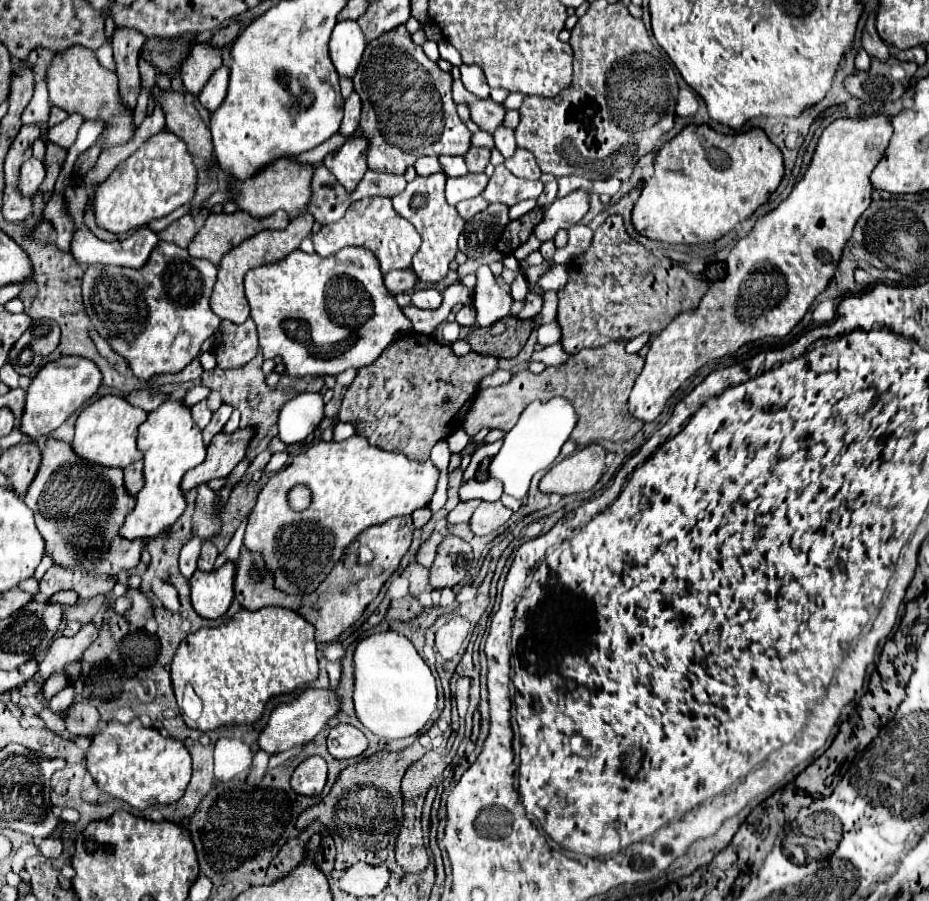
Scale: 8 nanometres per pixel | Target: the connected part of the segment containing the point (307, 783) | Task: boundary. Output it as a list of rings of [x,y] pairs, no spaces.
[[[308,757],[292,775],[292,789],[302,795],[320,795],[326,785],[326,761],[322,757]]]

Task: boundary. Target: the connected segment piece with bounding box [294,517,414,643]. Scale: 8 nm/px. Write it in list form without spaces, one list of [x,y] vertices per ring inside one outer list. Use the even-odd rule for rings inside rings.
[[[394,517],[382,525],[362,531],[348,545],[342,561],[338,561],[338,567],[332,569],[326,581],[322,581],[322,585],[314,593],[304,595],[304,607],[296,607],[294,611],[298,611],[306,621],[310,621],[316,627],[318,643],[332,643],[362,617],[364,609],[378,597],[382,585],[396,571],[400,559],[408,551],[412,541],[412,531],[414,531],[412,517]],[[360,545],[368,545],[374,553],[374,561],[370,561],[368,565],[358,563]]]

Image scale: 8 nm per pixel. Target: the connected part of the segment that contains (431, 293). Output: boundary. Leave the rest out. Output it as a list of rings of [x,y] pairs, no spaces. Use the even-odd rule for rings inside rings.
[[[422,289],[412,293],[412,303],[420,309],[436,309],[442,303],[442,293],[436,289]]]

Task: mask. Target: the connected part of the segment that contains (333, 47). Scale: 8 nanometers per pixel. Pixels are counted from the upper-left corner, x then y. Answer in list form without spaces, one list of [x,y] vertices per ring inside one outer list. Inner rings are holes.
[[[350,19],[350,21],[336,23],[332,37],[330,37],[330,57],[338,75],[344,75],[344,77],[354,75],[366,43],[368,41],[358,21]]]

